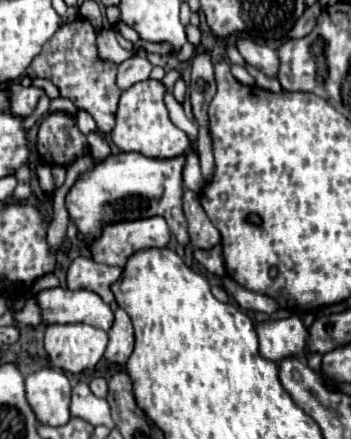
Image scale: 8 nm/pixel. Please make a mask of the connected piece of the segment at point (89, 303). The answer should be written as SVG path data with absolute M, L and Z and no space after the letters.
M64 287L48 289L36 295L44 323L90 323L108 331L114 323L114 311L94 291L78 289L70 291Z

